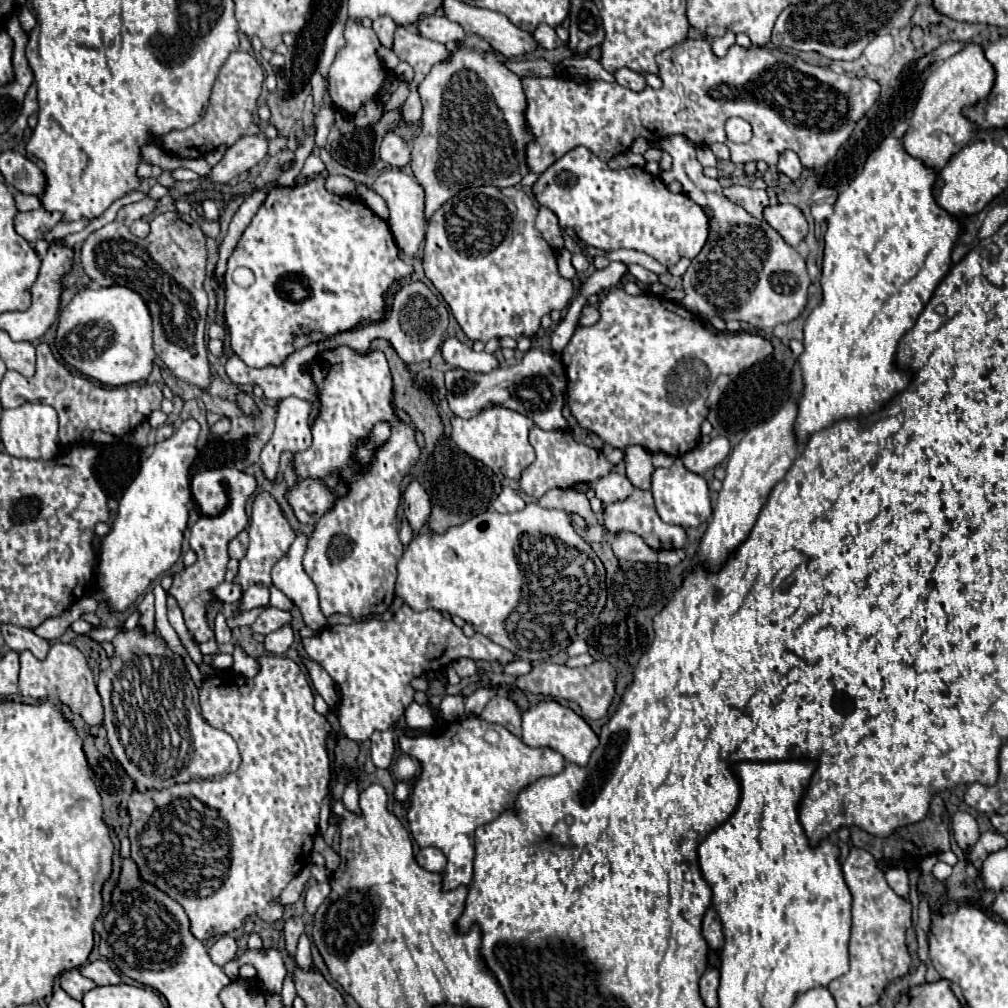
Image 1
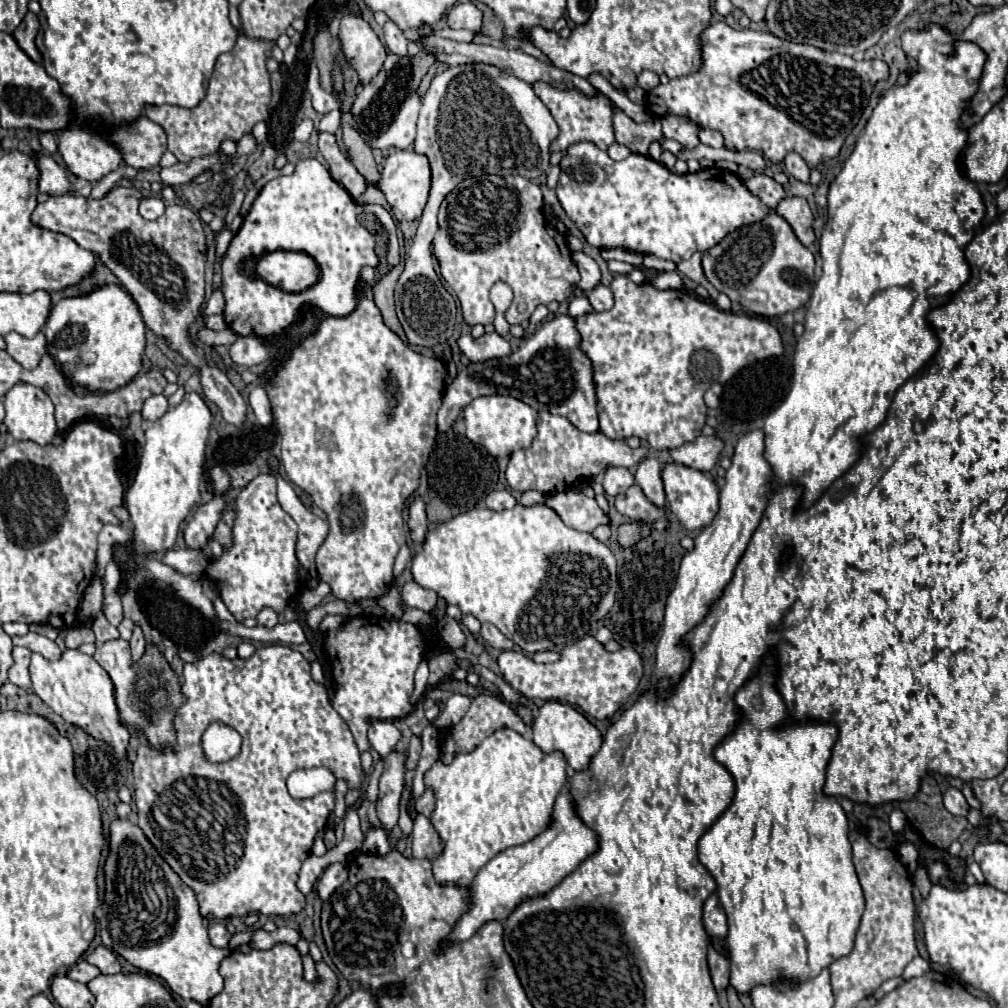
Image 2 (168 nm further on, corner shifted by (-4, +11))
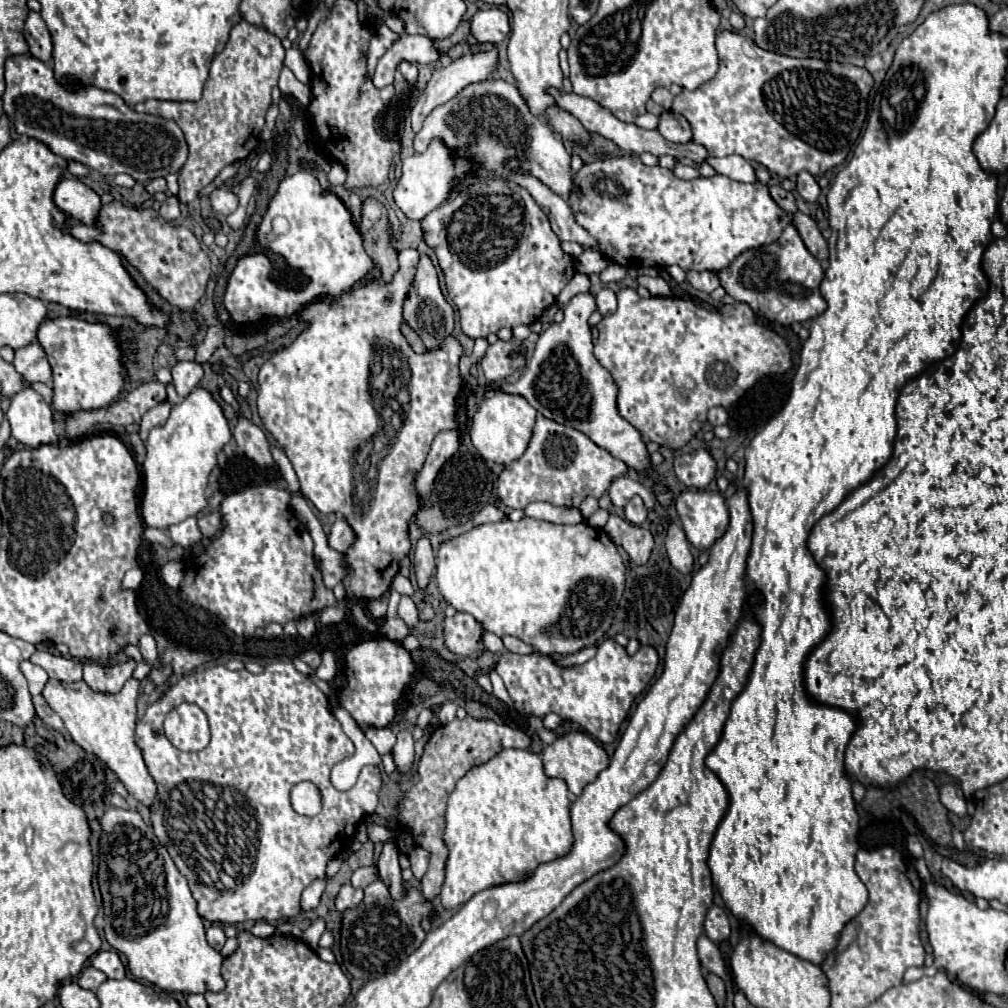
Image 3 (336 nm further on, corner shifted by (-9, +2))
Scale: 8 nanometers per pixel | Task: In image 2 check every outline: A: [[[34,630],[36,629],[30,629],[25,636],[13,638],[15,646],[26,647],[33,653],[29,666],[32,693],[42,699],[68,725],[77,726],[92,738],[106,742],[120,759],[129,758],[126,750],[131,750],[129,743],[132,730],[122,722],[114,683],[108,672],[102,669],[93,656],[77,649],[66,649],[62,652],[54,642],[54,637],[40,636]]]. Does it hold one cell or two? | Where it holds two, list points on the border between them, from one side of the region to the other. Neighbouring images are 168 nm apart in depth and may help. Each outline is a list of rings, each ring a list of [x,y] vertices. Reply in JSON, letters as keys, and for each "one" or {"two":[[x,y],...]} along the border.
{"A":{"two":[[63,652],[58,659],[54,660],[47,659],[39,653],[33,653]]}}

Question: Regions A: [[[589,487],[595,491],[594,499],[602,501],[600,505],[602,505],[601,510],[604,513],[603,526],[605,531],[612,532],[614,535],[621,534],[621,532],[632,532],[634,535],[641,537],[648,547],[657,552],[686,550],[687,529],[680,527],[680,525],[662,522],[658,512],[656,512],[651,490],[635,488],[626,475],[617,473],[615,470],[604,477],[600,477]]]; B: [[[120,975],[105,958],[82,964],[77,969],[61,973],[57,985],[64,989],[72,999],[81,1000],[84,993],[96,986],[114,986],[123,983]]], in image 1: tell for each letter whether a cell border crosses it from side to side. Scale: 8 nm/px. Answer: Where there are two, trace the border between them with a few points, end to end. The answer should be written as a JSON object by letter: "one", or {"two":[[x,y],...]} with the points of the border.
{"A":{"two":[[635,488],[626,498],[602,506]]},"B":{"two":[[79,968],[87,976],[96,985]]}}

